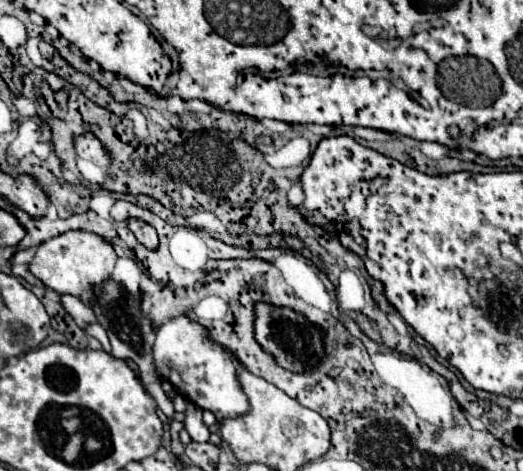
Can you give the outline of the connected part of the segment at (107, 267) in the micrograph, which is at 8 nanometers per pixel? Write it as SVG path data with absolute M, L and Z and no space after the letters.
M66 231L44 241L36 249L34 259L30 261L30 271L56 293L70 293L80 301L88 301L94 285L104 281L104 277L112 275L116 261L118 255L112 243L108 243L102 235L90 231Z

